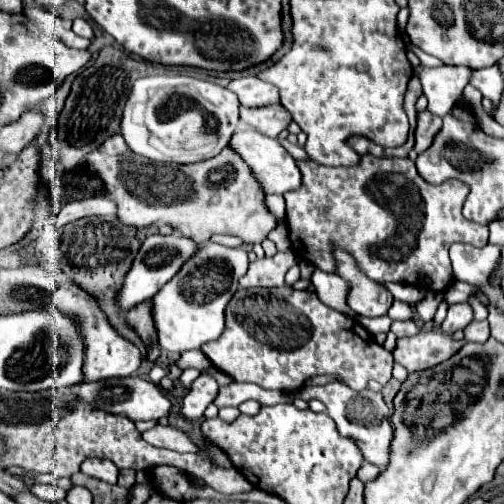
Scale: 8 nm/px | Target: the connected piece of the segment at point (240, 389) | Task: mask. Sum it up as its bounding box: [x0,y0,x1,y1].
[212,381,256,409]

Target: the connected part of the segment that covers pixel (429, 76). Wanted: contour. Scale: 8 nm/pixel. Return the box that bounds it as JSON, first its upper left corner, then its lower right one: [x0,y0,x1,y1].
[414,67,474,117]

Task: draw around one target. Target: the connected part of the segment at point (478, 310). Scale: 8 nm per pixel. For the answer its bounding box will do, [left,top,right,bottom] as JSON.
[468,292,489,320]

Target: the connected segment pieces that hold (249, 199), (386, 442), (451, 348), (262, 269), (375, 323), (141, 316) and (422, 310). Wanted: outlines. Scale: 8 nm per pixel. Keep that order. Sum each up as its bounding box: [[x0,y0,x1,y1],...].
[[86,133,278,243],[294,383,392,467],[394,331,464,373],[240,251,296,287],[360,317,392,335],[126,303,154,341],[416,291,443,323]]

